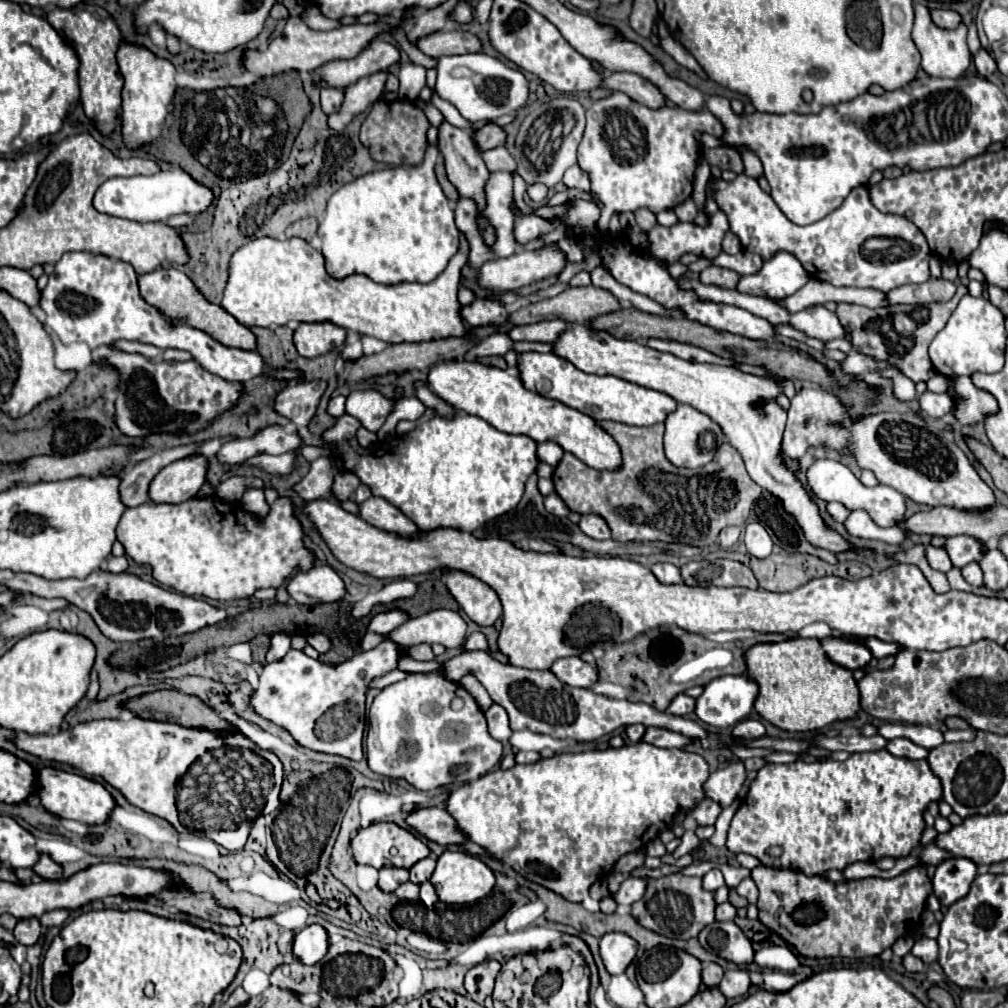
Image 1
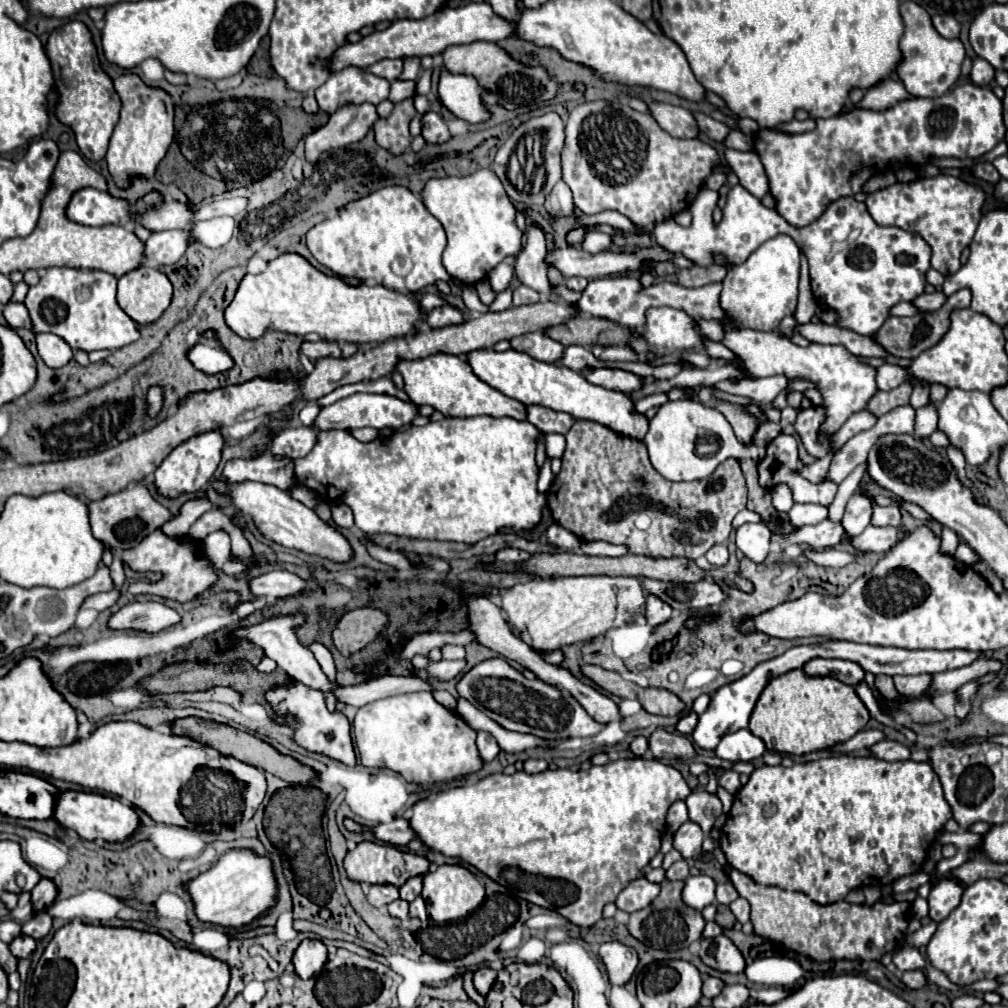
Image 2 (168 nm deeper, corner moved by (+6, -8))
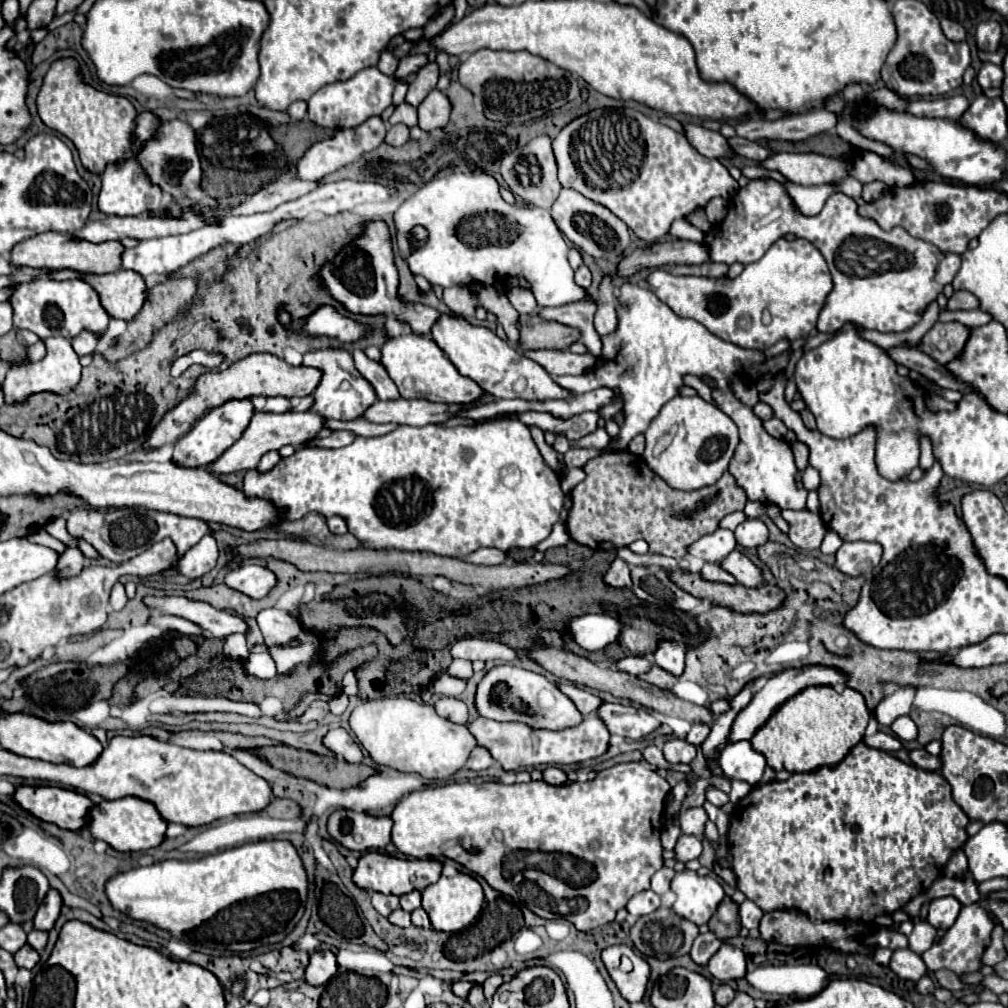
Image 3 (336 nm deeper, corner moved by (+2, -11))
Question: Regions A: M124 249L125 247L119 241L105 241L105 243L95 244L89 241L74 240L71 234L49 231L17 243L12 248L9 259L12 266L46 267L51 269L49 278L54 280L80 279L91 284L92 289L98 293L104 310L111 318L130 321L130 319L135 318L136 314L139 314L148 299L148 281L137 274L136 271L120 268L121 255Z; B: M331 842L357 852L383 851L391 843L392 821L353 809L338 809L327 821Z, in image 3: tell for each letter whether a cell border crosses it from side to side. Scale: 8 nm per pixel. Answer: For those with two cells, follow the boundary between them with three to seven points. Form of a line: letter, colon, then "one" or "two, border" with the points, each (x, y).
A: two, border (120, 269), (103, 273), (82, 273), (66, 267), (51, 270)
B: one

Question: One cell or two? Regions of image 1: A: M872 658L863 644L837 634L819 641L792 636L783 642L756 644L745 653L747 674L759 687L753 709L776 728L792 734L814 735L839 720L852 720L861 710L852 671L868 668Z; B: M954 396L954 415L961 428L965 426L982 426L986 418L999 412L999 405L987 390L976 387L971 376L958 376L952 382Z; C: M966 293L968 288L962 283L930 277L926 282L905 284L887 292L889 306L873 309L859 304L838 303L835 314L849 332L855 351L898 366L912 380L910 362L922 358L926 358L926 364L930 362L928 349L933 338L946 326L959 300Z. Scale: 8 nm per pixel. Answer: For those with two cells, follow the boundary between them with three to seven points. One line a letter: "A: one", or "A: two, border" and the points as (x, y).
A: two, border (820, 641), (821, 650), (832, 661), (847, 667), (851, 671)
B: one
C: two, border (957, 282), (955, 292), (946, 301), (889, 305)

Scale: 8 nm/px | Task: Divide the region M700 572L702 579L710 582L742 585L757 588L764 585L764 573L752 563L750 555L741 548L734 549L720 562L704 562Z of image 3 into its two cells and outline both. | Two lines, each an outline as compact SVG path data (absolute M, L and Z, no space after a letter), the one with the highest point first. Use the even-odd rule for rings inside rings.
M741 548L734 549L722 558L720 567L736 578L736 584L747 588L764 585L764 573L758 565L752 563L750 555Z
M704 562L701 571L699 574L706 581L726 583L728 585L736 584L736 578L724 571L719 562Z

